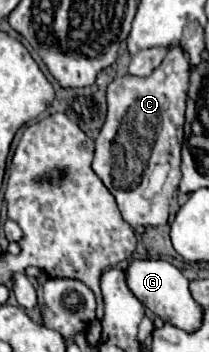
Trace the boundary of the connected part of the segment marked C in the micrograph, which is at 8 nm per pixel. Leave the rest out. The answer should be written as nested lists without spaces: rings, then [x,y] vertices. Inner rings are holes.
[[[170,46],[162,64],[146,78],[140,76],[120,76],[108,84],[106,100],[108,114],[100,134],[96,138],[96,154],[92,160],[92,170],[104,182],[104,186],[114,194],[122,218],[130,226],[160,226],[168,222],[168,208],[178,190],[180,172],[180,146],[184,140],[184,110],[186,110],[186,86],[188,86],[190,64],[180,46]]]

